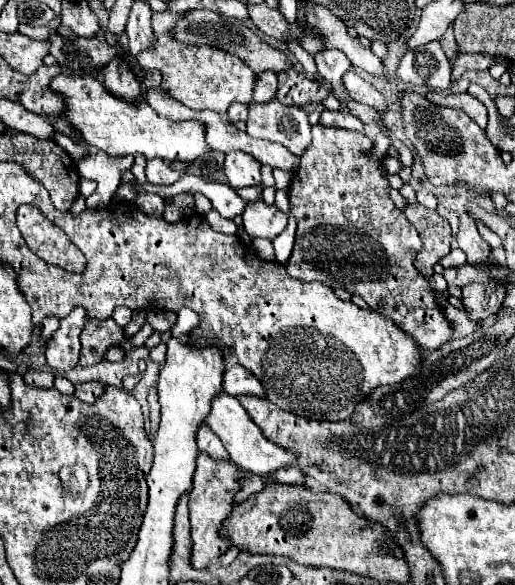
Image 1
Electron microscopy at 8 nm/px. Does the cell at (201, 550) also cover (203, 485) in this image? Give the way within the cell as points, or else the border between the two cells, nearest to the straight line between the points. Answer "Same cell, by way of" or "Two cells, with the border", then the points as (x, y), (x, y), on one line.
Same cell, by way of (200, 494)

